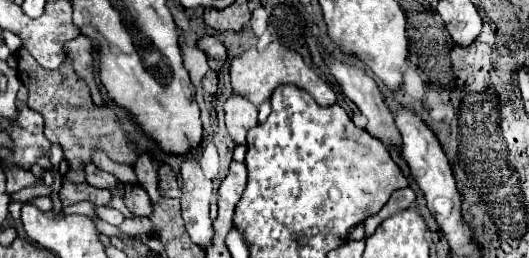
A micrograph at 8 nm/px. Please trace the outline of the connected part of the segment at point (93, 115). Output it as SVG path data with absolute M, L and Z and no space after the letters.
M20 48L16 52L18 60L18 76L22 84L30 90L28 108L36 110L44 116L46 128L44 136L52 144L60 144L64 150L64 158L68 160L68 172L62 176L62 182L86 182L86 164L92 162L92 152L102 150L110 156L114 162L122 164L136 164L136 144L132 138L122 130L120 120L116 118L114 108L100 108L94 106L90 98L88 84L74 72L72 62L64 60L58 70L44 70L28 50Z

